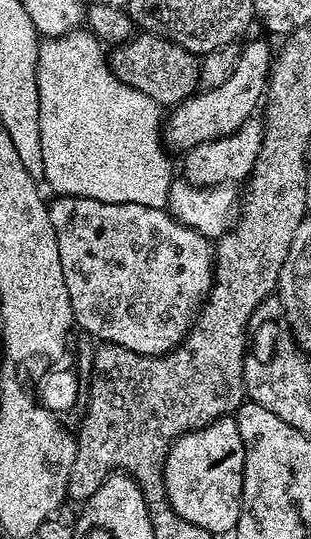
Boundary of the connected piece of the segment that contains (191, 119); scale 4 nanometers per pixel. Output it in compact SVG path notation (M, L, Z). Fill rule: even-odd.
M253 39L249 44L244 44L235 73L231 73L231 77L227 77L223 85L202 90L182 100L168 112L163 123L163 135L168 146L174 152L177 150L178 153L184 153L192 147L198 147L200 143L229 135L241 128L256 112L253 110L256 107L258 110L266 94L269 68L274 58L274 48L269 48L265 39Z

